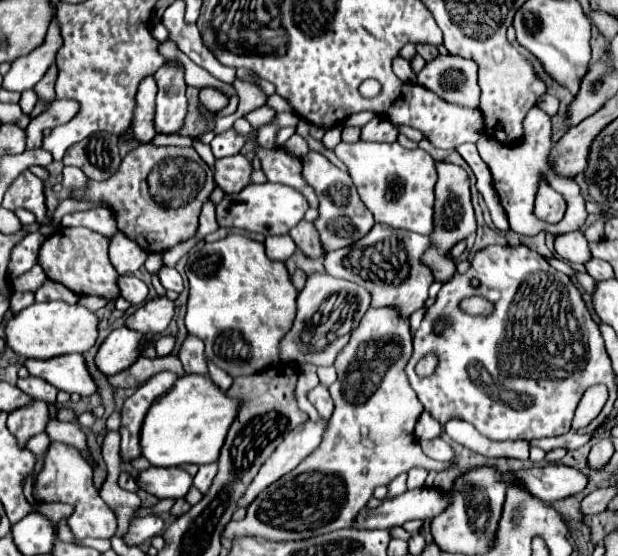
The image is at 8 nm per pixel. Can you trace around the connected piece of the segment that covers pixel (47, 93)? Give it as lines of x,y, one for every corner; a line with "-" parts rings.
49,67
49,71
45,73
45,77
33,87
37,99
47,101
47,103
51,103
55,99
55,93
53,93
53,81
55,81
55,77
57,77
57,69

